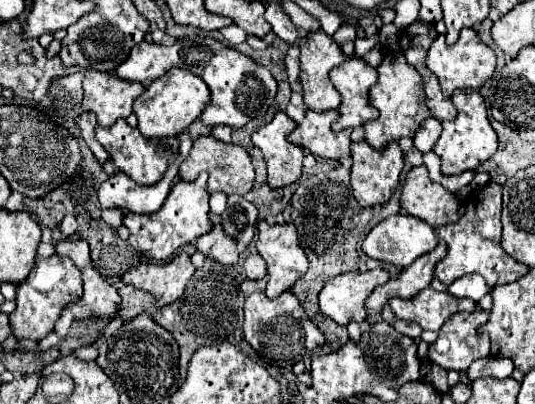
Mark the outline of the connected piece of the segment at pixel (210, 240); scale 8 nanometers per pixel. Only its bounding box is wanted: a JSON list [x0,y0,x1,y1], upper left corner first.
[195,213,239,265]

